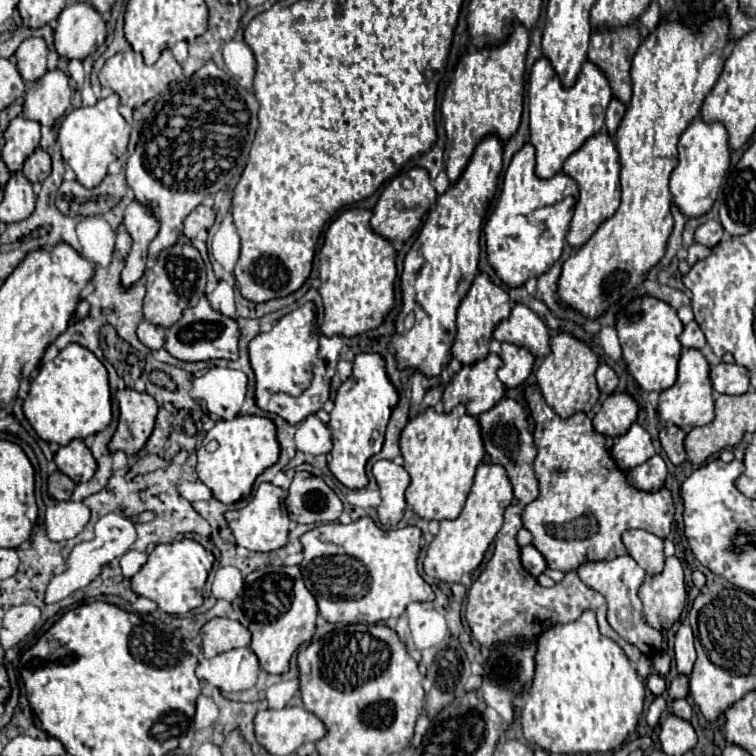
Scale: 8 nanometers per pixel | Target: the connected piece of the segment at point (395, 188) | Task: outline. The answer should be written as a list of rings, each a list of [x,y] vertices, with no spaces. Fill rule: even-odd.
[[[412,168],[408,172],[400,172],[382,190],[382,194],[374,206],[374,216],[370,220],[370,226],[376,234],[384,236],[392,244],[406,242],[418,230],[418,226],[422,224],[422,218],[428,214],[428,210],[432,208],[436,198],[438,198],[438,194],[436,194],[434,186],[430,184],[430,176],[424,168]]]

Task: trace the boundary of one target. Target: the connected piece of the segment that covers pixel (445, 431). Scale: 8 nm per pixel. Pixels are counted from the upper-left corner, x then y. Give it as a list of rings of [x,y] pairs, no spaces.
[[[456,406],[450,414],[436,414],[430,408],[412,418],[402,430],[400,450],[404,456],[404,470],[410,474],[406,502],[414,514],[422,520],[456,520],[464,508],[476,468],[484,460],[476,418],[468,416],[464,406]]]

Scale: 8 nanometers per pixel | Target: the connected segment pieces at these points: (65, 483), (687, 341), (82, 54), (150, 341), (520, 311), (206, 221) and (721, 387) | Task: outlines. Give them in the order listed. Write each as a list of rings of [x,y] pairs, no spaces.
[[[54,470],[48,478],[48,494],[56,500],[70,500],[74,486],[76,484],[66,474],[62,474],[60,470]]]
[[[692,320],[690,324],[686,324],[686,328],[684,328],[682,336],[680,336],[680,342],[682,342],[684,348],[696,348],[696,350],[700,350],[700,348],[704,348],[706,338],[704,338],[702,328]]]
[[[70,2],[58,16],[58,26],[54,28],[54,46],[60,56],[72,60],[80,58],[84,60],[88,54],[92,54],[98,48],[98,42],[104,44],[106,40],[106,22],[102,14],[88,2]]]
[[[142,320],[138,324],[138,338],[150,350],[158,350],[164,346],[164,334],[166,334],[166,330],[162,326],[154,326],[148,320]]]
[[[516,304],[508,320],[500,322],[494,330],[498,342],[510,342],[530,350],[536,358],[550,354],[550,332],[542,318],[538,318],[528,306]]]
[[[200,204],[200,206],[196,206],[196,208],[188,214],[188,218],[184,220],[184,234],[192,240],[192,238],[196,238],[196,234],[198,234],[200,230],[210,228],[210,226],[214,224],[214,220],[216,220],[214,210]]]
[[[720,362],[718,366],[712,366],[710,380],[712,380],[712,386],[716,392],[740,396],[740,394],[748,392],[750,372],[744,366]]]

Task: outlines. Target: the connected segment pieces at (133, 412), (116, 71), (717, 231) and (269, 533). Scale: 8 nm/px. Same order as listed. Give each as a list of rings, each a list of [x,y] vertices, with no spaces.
[[[124,388],[116,394],[120,404],[118,430],[110,442],[110,452],[124,450],[128,456],[144,448],[146,440],[154,430],[154,420],[158,412],[156,400],[146,392],[136,392]]]
[[[164,50],[162,56],[158,58],[158,62],[152,66],[144,64],[140,52],[120,52],[120,54],[106,60],[104,68],[100,70],[100,84],[112,88],[120,96],[122,104],[126,104],[130,108],[140,108],[144,102],[152,100],[162,90],[166,90],[168,84],[178,80],[182,74],[182,66],[176,62],[176,58],[172,56],[170,50]]]
[[[708,220],[706,224],[702,224],[696,234],[694,234],[694,240],[698,244],[704,244],[704,246],[710,246],[714,248],[720,240],[722,240],[722,234],[724,234],[724,228],[720,226],[718,220]]]
[[[262,482],[258,486],[254,498],[242,510],[226,512],[226,522],[236,538],[236,544],[244,546],[248,550],[254,550],[254,552],[272,552],[272,550],[286,546],[288,518],[284,516],[284,510],[282,510],[284,498],[286,498],[286,490],[282,490],[270,482]]]

